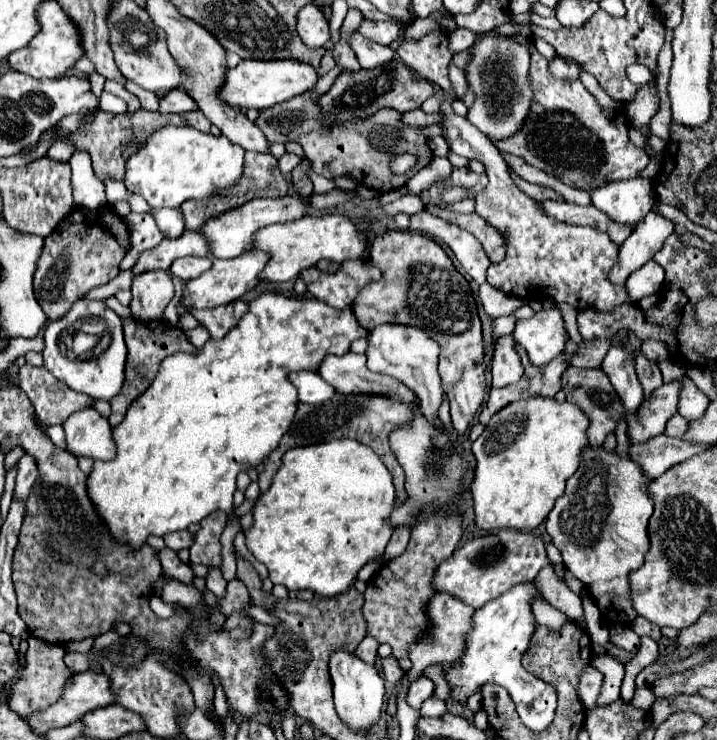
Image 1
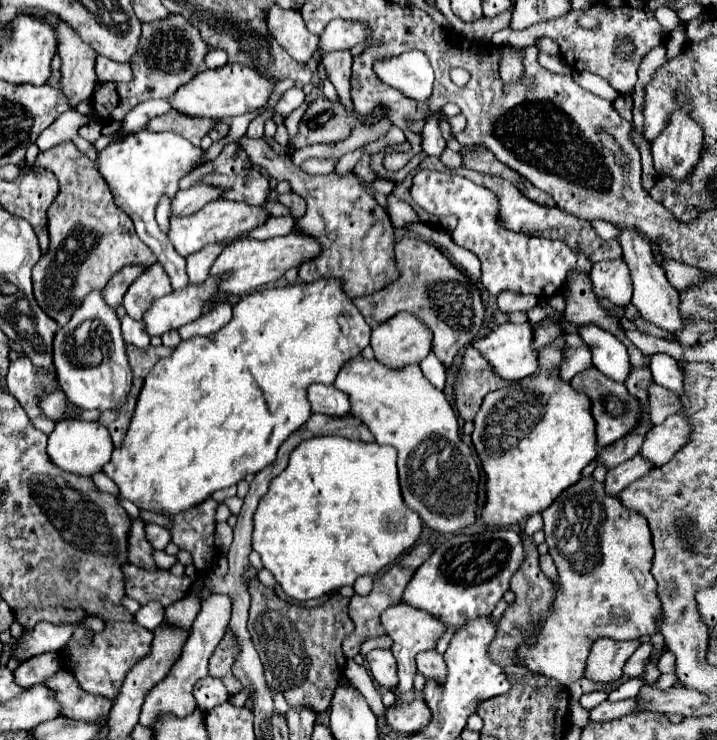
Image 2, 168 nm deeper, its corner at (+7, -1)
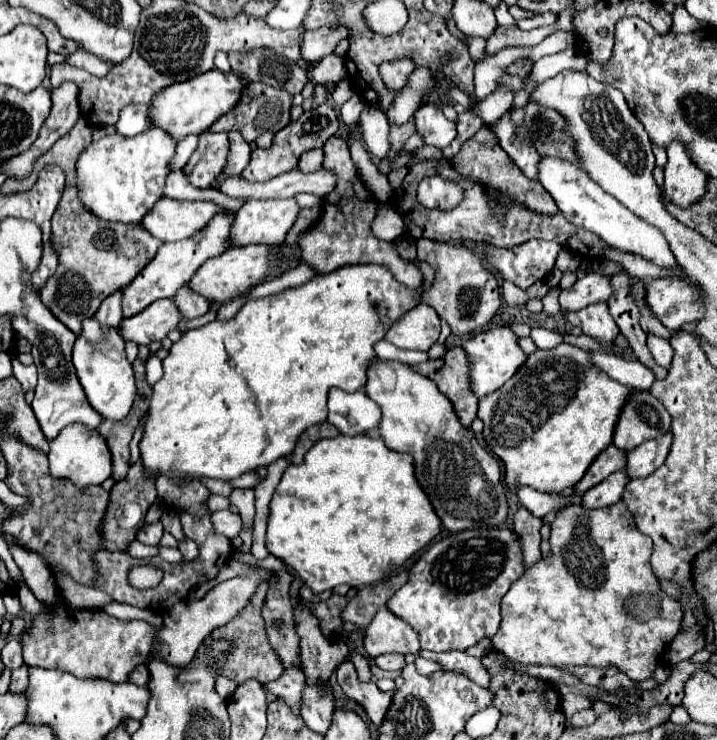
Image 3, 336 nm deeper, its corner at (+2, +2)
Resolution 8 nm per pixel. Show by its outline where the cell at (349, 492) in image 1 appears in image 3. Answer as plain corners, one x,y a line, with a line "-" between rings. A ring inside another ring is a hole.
339,435
333,439
321,439
319,443
315,443
309,449
309,453
305,455
305,461
301,465
289,465
285,469
281,483
277,485
275,495
271,499
271,515
269,515
269,523
267,523
267,549
271,555
283,559
291,569
295,569
295,573
305,581
307,587
313,589
313,593
323,593
327,589
341,585
341,583
347,583
351,587
361,587
361,585
371,585
371,583
385,579
387,575
391,575
399,567
407,565
415,553
423,551
439,535
439,531
441,531
441,519
437,517
427,493
421,489
419,481
415,479
413,457
387,449
379,437

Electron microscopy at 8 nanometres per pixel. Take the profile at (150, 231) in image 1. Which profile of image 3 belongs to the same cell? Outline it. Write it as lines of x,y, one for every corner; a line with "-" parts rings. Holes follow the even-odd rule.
93,317
83,321
83,333
75,341
73,349
73,365
77,369
77,377
85,389
85,395
95,411
99,411
105,419
121,421
131,411
135,399
135,379
131,363
125,357
125,343
117,329
105,331

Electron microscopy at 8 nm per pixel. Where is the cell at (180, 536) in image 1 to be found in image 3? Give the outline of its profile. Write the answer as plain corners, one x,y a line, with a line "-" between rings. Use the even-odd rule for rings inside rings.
161,523
145,525
145,527
141,527
139,533
137,533
137,541
145,543
145,545
153,545
153,547
159,545
161,537
163,537
163,525
161,525

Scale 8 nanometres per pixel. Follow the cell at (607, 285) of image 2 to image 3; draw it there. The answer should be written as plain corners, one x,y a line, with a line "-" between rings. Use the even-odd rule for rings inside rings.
591,273
591,275
579,277
571,289
561,291
559,305
561,305
563,313
577,311
577,309
583,309
591,303
607,301
611,297
611,293
613,293
613,289
609,285
609,277
599,275
599,273

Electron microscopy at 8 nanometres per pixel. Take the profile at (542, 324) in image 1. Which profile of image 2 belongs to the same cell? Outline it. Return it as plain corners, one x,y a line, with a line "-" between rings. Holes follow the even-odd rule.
530,322
504,324
482,340
474,342
474,348
494,366
500,378
518,380
532,376
538,368
538,350
532,346
534,328

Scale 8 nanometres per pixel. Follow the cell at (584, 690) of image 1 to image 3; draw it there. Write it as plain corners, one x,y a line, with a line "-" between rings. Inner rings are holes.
615,503
605,509
583,509
571,505
551,523
551,553
531,565
507,591
501,605
501,627
491,639
493,647
505,657
525,665
589,665
615,667
633,681
651,679
659,657
665,653
677,635
683,611
677,601
665,595
653,575
649,557
653,551
651,537
643,535
625,503

